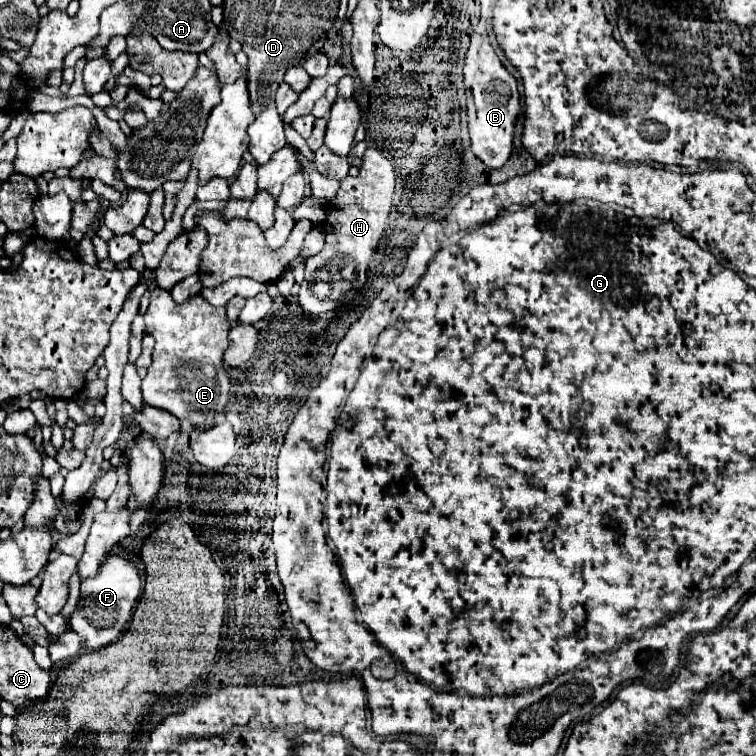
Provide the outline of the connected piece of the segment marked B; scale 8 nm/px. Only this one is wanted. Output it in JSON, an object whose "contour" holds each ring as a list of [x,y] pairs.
{"contour":[[[472,36],[472,44],[464,64],[464,86],[470,92],[468,100],[468,128],[472,140],[472,152],[490,168],[500,168],[512,154],[514,130],[520,114],[520,94],[514,76],[498,62],[490,40],[478,40]]]}

